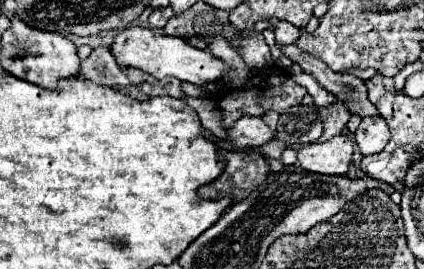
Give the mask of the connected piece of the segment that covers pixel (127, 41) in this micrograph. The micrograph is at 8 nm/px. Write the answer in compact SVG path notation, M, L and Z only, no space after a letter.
M139 26L125 28L123 32L119 32L115 36L109 50L115 56L119 66L135 66L155 78L175 76L175 78L179 78L183 82L191 82L195 86L207 86L211 82L223 80L223 76L227 72L225 62L221 58L213 56L207 50L191 46L187 38L167 36L155 28L139 28Z

